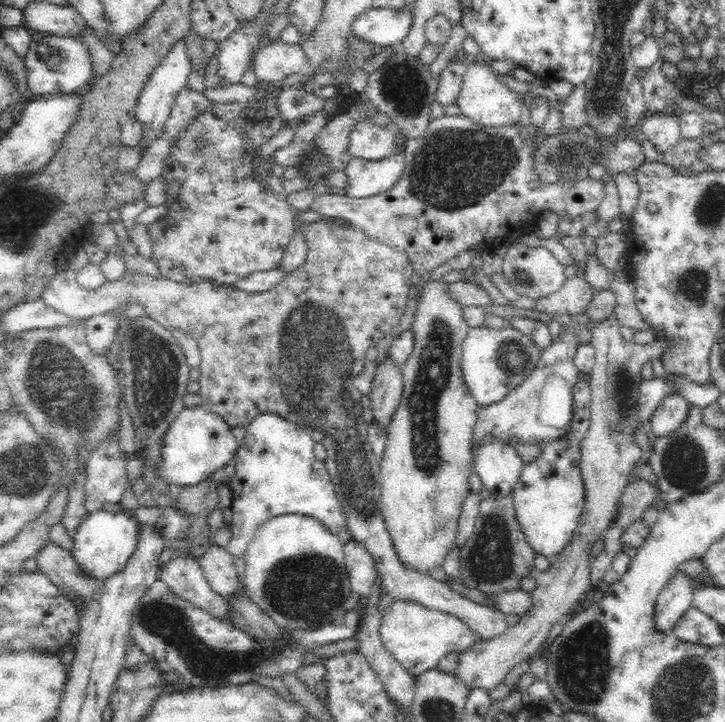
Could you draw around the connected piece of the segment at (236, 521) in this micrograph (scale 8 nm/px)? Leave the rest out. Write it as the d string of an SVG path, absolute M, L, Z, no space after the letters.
M270 411L260 412L245 429L244 442L237 448L235 473L229 487L232 494L232 520L229 523L232 537L225 549L234 558L244 556L257 528L273 516L311 516L336 535L347 527L347 518L325 461L316 459L314 440L309 433Z

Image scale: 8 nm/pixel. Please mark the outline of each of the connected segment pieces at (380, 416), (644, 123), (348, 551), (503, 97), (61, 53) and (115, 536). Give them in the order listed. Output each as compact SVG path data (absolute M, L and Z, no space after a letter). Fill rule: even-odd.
M389 356L377 366L372 388L367 396L370 398L373 422L381 430L387 430L402 397L402 373L391 364Z
M677 112L650 113L642 118L640 127L645 138L656 145L658 152L674 146L681 137L679 115Z
M354 537L344 542L343 549L351 591L368 598L378 575L373 556L366 550L365 544Z
M478 58L464 71L462 84L454 103L462 116L480 126L496 128L518 121L525 101L526 98L508 88L498 73L492 71L489 61Z
M48 35L42 40L32 41L30 50L21 57L21 61L26 71L26 88L36 96L78 93L74 90L78 90L82 84L91 84L95 78L91 71L88 51L86 51L79 38L62 38L61 36ZM40 43L48 46L52 56L60 58L56 68L50 68L48 62L38 54Z
M102 509L89 514L76 528L69 546L82 574L94 582L102 583L122 572L134 552L138 525L138 522L131 518L130 512L125 510L110 512Z

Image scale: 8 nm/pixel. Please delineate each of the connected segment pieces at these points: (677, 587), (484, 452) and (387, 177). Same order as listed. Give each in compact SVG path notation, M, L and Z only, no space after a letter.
M678 571L662 587L654 603L654 626L658 632L670 636L678 619L692 606L691 577Z
M486 440L477 452L474 472L491 496L502 498L513 494L524 464L514 447L497 440Z
M392 154L380 162L354 159L345 168L346 186L344 194L348 198L368 198L394 186L402 174L403 156Z

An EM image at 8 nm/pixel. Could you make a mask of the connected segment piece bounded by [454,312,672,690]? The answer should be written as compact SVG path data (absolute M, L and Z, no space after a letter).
M611 312L610 316L604 318L602 322L592 326L592 336L590 336L591 345L595 348L595 363L590 374L590 389L592 390L590 426L586 436L580 441L581 461L579 464L581 470L582 482L585 492L585 503L582 514L579 518L579 525L571 538L571 541L564 547L564 550L552 559L549 559L550 567L547 571L540 571L536 568L530 570L529 581L535 582L535 588L532 593L532 610L526 612L520 617L517 625L508 626L500 634L480 641L474 644L474 647L468 648L466 652L458 656L458 666L454 674L458 675L469 688L482 687L490 690L497 684L504 681L506 674L518 663L523 660L529 660L535 654L540 654L543 647L550 640L550 628L558 623L560 616L569 613L569 608L584 596L592 591L592 581L590 581L590 561L591 548L595 542L601 538L601 534L611 524L612 514L616 510L616 504L621 497L624 487L634 477L638 467L636 463L640 460L642 450L634 442L634 431L638 428L646 428L635 420L633 402L638 397L638 384L642 382L641 370L650 358L662 355L670 346L672 339L668 337L656 337L651 343L638 344L622 337L620 331L618 316Z

